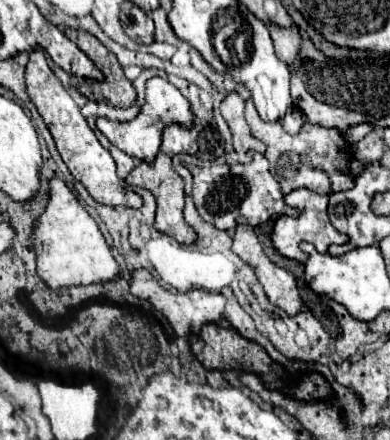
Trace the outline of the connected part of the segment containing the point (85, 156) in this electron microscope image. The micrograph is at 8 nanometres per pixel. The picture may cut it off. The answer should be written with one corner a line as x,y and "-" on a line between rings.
42,51
30,53
30,61
26,65
26,89
28,89
30,101
38,107
38,113
46,121
66,167
70,169
74,179
80,181
88,189
94,201
104,203
104,205
128,205
132,208
140,208
143,204
142,197
134,191
128,191
126,194
126,189
120,185
120,179
116,177
116,163
110,151
100,145
98,137
88,127
84,115
80,113
80,107
74,103
70,93
62,87
62,83
50,71

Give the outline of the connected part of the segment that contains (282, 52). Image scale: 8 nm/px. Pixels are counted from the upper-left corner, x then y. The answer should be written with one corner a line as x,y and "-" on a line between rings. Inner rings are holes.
268,25
270,29
270,35
272,35
272,41
274,41
274,47
276,47
276,55
282,63
286,63
288,67
294,65
294,59
298,55
298,49
300,49
300,33
296,27
290,27
290,29
282,29
282,27
276,27
276,25

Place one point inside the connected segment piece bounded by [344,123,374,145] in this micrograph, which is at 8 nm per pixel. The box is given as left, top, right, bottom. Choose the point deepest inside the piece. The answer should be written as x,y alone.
354,134

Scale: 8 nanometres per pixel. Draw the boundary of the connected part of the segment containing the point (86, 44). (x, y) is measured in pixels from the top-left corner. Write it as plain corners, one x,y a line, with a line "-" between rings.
64,29
66,37
74,41
94,63
96,67
104,73
104,81
100,83
100,93
102,101
114,107
130,107
136,101
136,91
132,83
126,79
118,59
114,53
110,53
94,35
82,31
82,29

